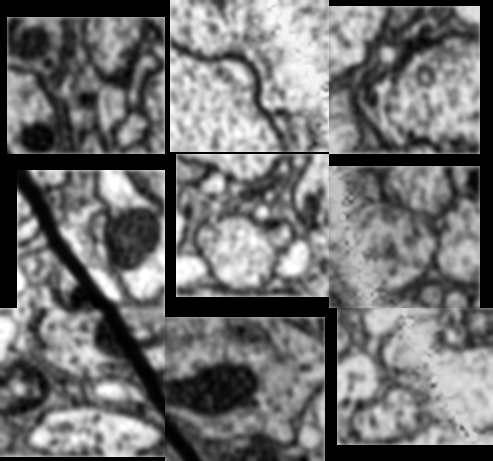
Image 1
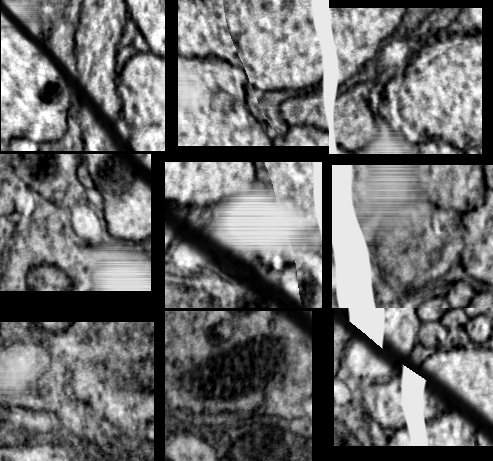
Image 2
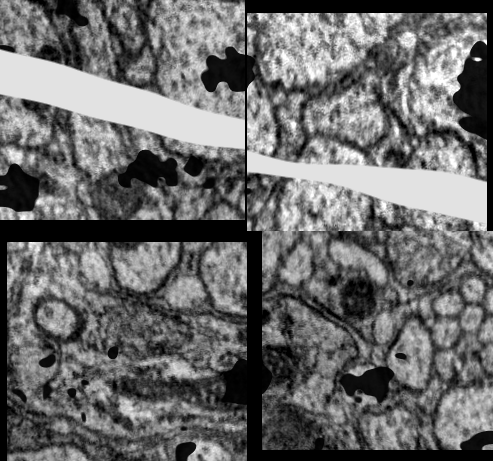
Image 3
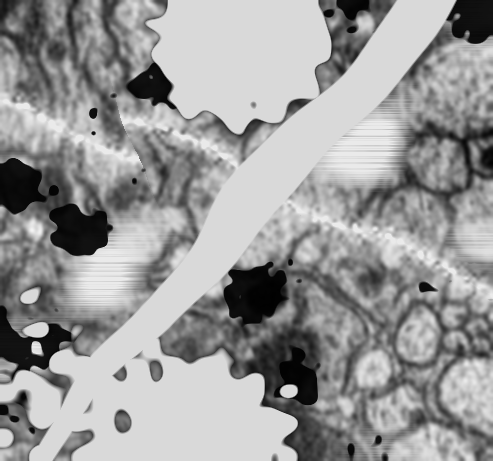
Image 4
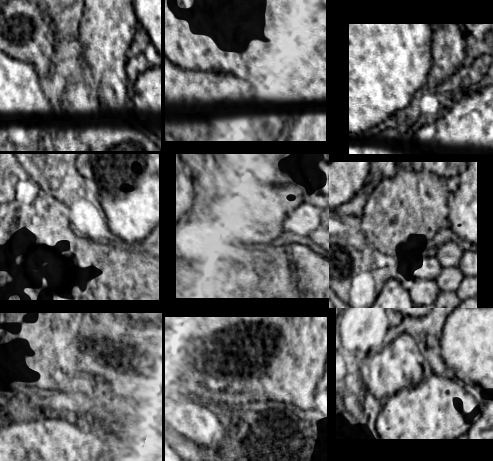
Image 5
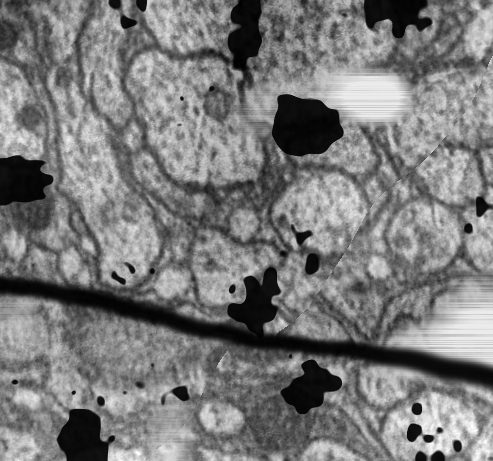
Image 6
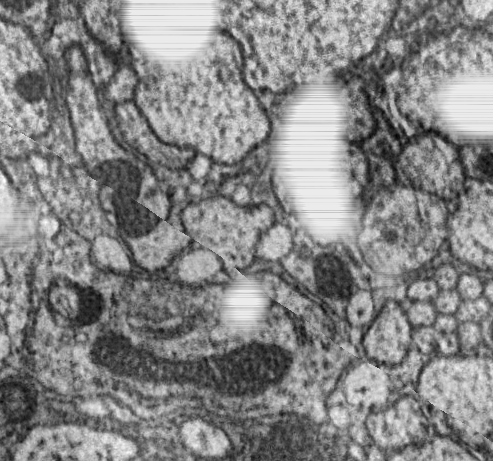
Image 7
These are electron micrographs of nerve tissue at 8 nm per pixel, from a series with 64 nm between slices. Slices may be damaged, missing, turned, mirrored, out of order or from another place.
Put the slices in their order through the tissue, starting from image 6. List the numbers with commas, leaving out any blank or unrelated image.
6, 4, 2, 3, 5, 7, 1

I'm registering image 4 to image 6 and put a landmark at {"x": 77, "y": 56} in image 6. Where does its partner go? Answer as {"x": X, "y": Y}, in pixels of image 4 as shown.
{"x": 69, "y": 30}

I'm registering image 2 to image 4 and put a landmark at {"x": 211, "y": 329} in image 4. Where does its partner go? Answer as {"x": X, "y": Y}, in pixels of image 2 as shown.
{"x": 187, "y": 298}

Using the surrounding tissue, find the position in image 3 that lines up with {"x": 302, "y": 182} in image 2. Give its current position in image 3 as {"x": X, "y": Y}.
{"x": 332, "y": 198}

